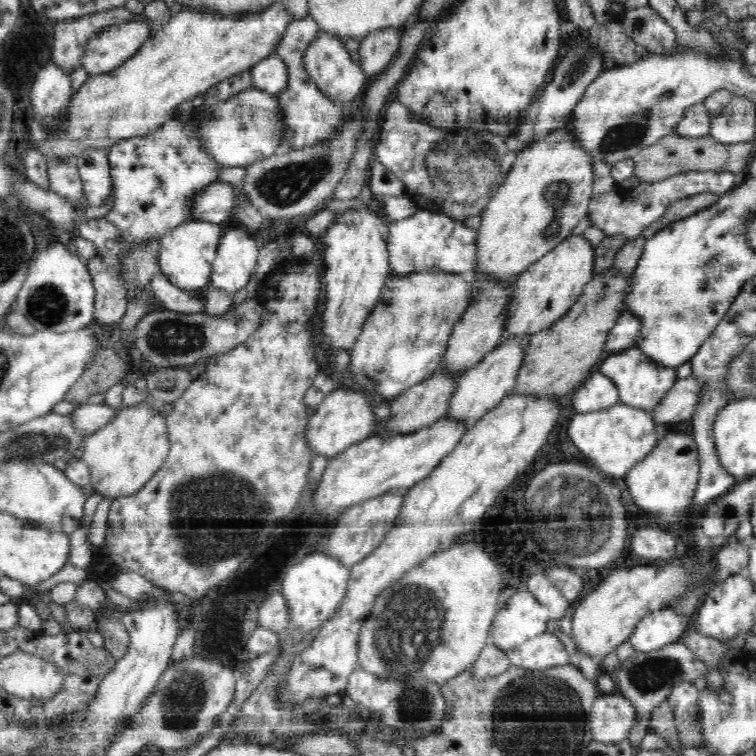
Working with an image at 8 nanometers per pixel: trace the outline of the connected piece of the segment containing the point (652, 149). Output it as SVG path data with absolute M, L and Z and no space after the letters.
M670 133L657 143L641 150L633 161L636 178L642 183L653 183L682 172L704 171L712 173L738 173L748 166L752 154L752 143L748 141L738 144L722 144L712 135L700 138L682 137L678 133Z

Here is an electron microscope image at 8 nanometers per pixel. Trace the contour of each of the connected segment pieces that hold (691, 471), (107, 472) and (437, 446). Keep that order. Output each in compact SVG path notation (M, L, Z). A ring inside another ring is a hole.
M668 431L662 440L655 444L652 452L644 461L634 466L624 478L628 494L634 496L634 502L650 512L656 522L680 522L688 506L693 502L697 490L699 474L699 455L695 448L693 434L688 432Z
M148 402L138 406L120 407L114 422L102 426L98 432L86 435L83 461L92 474L90 492L118 497L133 496L144 484L162 469L170 450L164 414L155 412Z
M442 418L429 429L422 429L406 437L380 440L378 436L367 437L356 445L349 446L340 457L328 463L322 482L316 490L316 506L320 512L338 514L346 508L354 508L368 500L374 500L394 490L407 490L431 473L450 455L452 449L464 437L466 427Z

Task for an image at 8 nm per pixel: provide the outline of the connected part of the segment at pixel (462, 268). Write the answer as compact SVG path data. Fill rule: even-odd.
M416 209L412 216L392 221L388 225L386 248L390 259L391 274L406 276L422 269L438 269L467 275L475 266L475 235L478 231L463 221L456 221L446 213L435 213L429 209Z

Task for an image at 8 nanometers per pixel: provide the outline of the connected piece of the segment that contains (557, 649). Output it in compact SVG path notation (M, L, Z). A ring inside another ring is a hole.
M553 633L538 634L506 651L512 665L523 669L550 669L572 661L564 644Z

